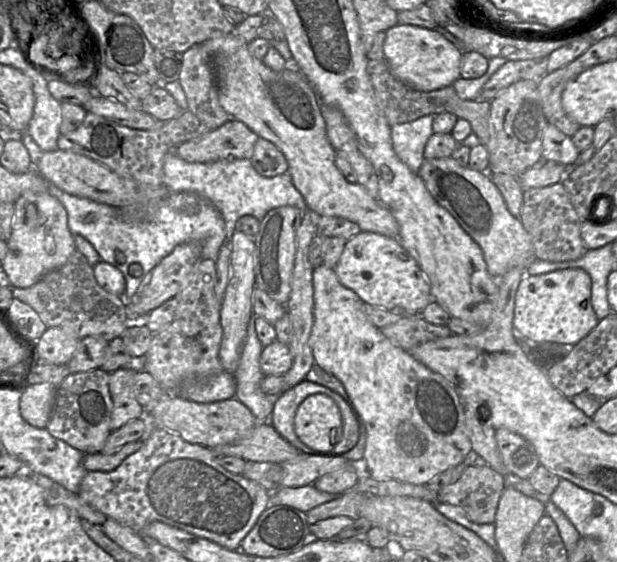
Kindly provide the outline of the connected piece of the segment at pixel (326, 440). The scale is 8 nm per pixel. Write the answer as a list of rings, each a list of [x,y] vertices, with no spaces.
[[[312,394],[297,407],[293,427],[298,439],[315,454],[329,454],[342,435],[341,414],[329,396]]]

